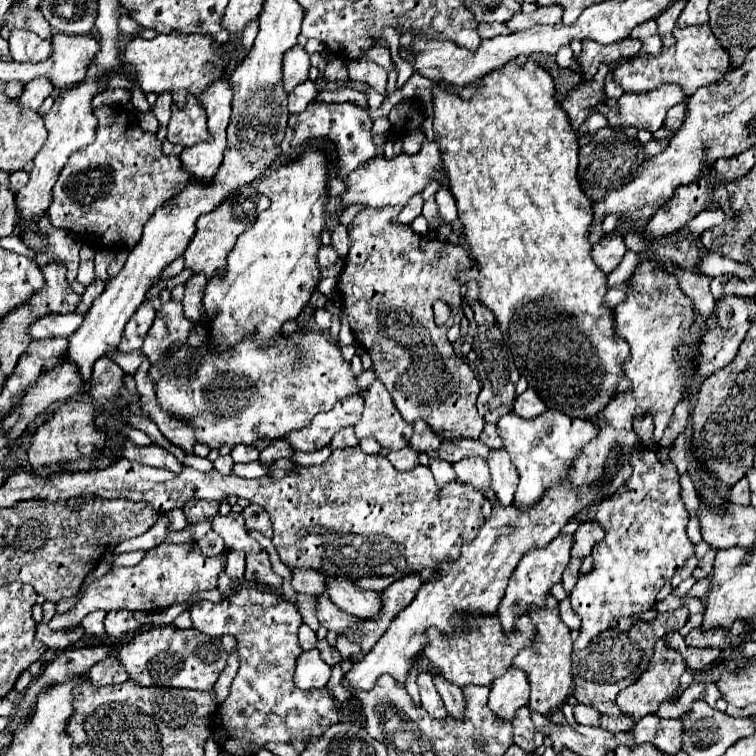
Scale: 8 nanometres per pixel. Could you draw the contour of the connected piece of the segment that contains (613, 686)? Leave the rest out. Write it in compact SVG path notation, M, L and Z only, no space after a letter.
M678 608L674 612L660 614L660 620L662 622L658 622L658 634L656 634L654 624L640 620L628 632L622 632L616 628L606 630L604 634L598 634L596 638L592 638L592 642L588 642L586 648L572 652L574 696L580 704L596 708L602 716L602 728L612 734L632 730L628 726L628 718L624 718L616 706L616 694L620 690L624 690L624 686L630 686L632 682L636 682L636 678L640 678L640 674L644 674L648 662L652 660L656 640L662 638L666 632L670 632L670 624L678 622L682 626L688 620L688 610Z

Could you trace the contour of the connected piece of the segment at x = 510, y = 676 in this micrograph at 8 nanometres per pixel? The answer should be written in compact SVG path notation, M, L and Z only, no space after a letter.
M508 670L508 674L496 678L490 690L488 708L500 722L512 722L518 708L528 704L528 680L522 670Z

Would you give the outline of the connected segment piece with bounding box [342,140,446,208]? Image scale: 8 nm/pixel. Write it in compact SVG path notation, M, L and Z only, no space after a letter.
M422 142L422 148L418 154L406 156L400 154L396 158L386 160L384 156L376 156L372 160L368 160L364 166L358 166L352 174L348 174L346 178L346 186L348 190L342 194L344 206L352 206L352 204L364 204L364 206L386 206L386 204L400 204L404 206L414 194L420 194L430 180L436 180L444 184L446 180L446 172L442 168L440 172L440 158L438 158L438 148L436 142Z

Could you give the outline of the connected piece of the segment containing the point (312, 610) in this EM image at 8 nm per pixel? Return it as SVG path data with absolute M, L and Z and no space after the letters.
M298 594L298 608L300 608L300 616L302 620L316 632L320 628L320 622L316 618L316 598L310 594Z

